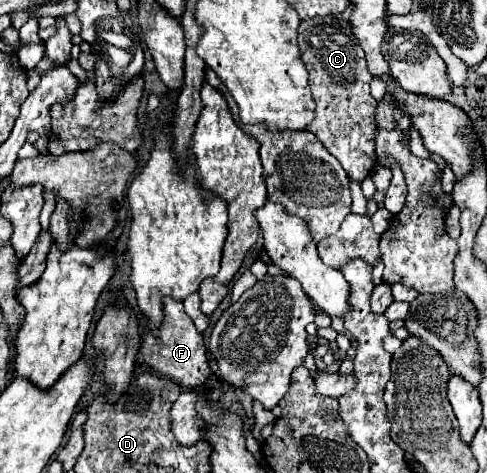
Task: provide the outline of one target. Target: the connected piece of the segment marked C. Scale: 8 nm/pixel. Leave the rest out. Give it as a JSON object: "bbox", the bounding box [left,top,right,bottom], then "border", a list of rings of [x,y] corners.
{"bbox":[299,17,377,183],"border":[[[313,17],[309,21],[301,21],[299,25],[299,49],[301,59],[309,71],[309,85],[315,101],[315,119],[309,125],[309,131],[329,149],[329,153],[343,165],[349,181],[361,183],[371,169],[375,167],[375,109],[377,101],[371,97],[371,73],[367,69],[365,53],[357,43],[357,37],[349,27],[341,27],[337,17]]]}

